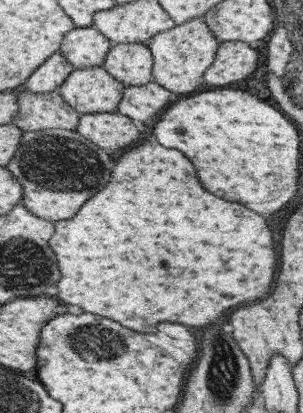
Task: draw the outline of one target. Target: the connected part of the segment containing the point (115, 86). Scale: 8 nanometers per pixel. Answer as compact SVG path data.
M103 66L73 69L59 86L59 95L79 114L118 111L125 84L115 79Z

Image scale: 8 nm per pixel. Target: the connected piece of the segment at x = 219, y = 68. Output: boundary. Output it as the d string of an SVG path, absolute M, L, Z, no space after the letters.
M222 41L218 45L216 60L203 74L210 86L226 86L246 80L258 66L258 52L240 41Z

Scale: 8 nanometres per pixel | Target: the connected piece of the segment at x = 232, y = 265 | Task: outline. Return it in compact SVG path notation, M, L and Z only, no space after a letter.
M152 140L123 150L114 166L112 180L74 218L56 222L54 232L49 245L58 258L62 274L58 298L66 304L80 306L84 312L148 334L156 330L158 322L206 326L216 322L224 310L262 300L272 288L278 266L266 218L242 204L226 202L206 192L196 180L192 162L180 150L164 148Z

